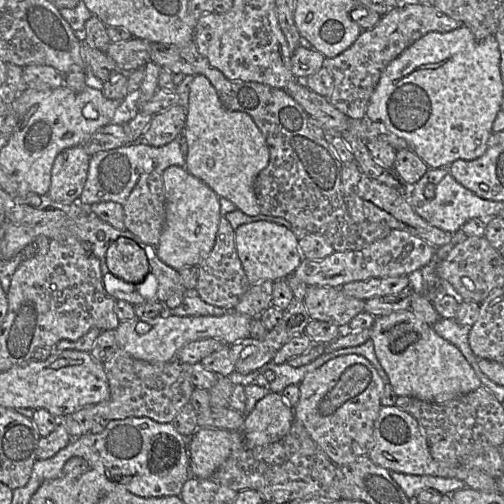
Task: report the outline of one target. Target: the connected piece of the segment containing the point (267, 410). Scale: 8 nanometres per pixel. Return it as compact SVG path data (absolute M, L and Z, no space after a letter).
M269 392L256 403L250 413L245 414L244 424L241 429L245 446L252 449L282 439L290 431L292 422L295 419L293 409L281 393Z

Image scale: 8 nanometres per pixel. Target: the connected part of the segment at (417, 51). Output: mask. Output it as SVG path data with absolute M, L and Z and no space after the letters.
M461 25L445 33L437 31L428 32L392 60L380 76L379 82L368 102L365 116L374 123L383 124L390 133L404 139L409 149L416 153L429 168L449 167L455 160L474 160L484 154L487 149L488 139L493 133L493 122L501 109L502 96L503 83L500 72L500 51L496 37L489 35L482 40L477 40L467 26Z

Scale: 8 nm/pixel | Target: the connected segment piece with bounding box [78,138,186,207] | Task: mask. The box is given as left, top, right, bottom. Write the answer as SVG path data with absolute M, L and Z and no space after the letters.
M180 138L163 146L151 146L143 142L131 142L127 145L99 151L90 156L86 182L78 197L82 206L89 207L94 203L113 201L123 205L143 173L156 171L160 174L171 165L186 166L185 157L180 149Z

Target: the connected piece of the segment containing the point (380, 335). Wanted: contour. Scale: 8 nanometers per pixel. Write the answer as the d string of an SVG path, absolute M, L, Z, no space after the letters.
M411 309L375 317L370 328L377 359L397 396L429 403L445 403L479 388L482 384L460 350L439 336Z

